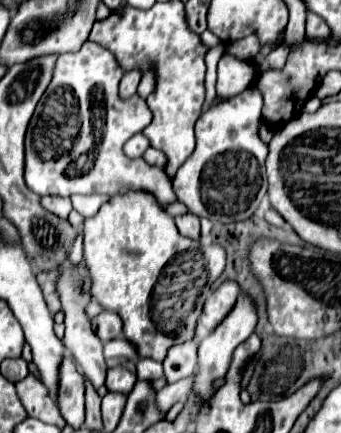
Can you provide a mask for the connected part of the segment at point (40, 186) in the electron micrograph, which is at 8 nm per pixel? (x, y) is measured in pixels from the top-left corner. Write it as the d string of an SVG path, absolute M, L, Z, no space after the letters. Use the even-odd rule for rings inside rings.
M87 40L79 52L57 58L55 74L29 122L25 136L25 182L39 196L107 194L141 188L151 192L163 204L175 204L177 196L171 178L151 164L131 160L123 154L123 144L151 122L151 110L145 100L133 96L121 100L117 86L123 76L115 56L103 46Z

